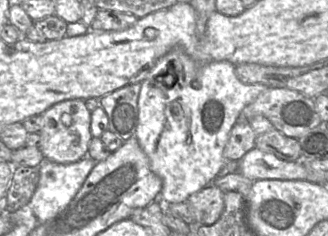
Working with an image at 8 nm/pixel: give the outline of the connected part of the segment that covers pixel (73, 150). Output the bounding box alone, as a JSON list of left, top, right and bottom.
[39,100,93,164]

